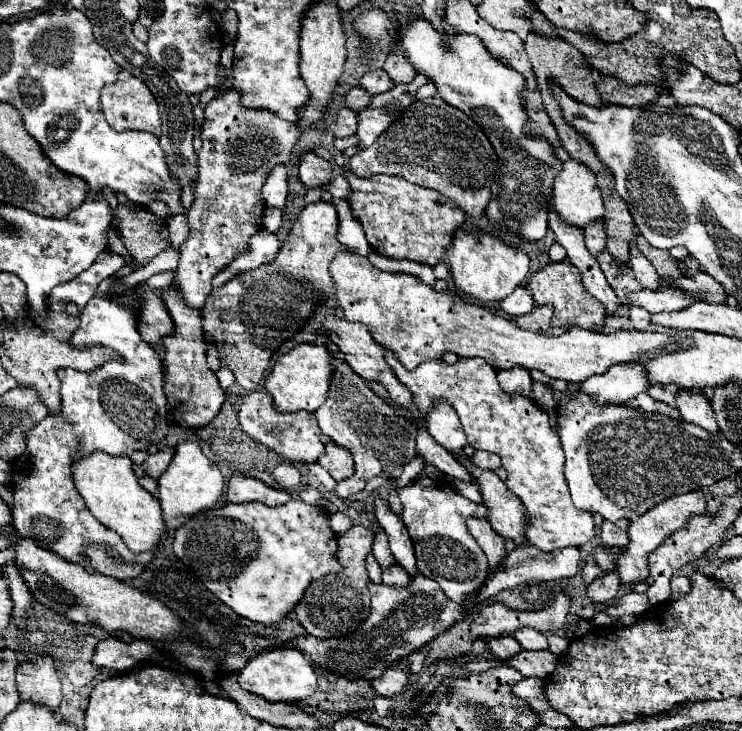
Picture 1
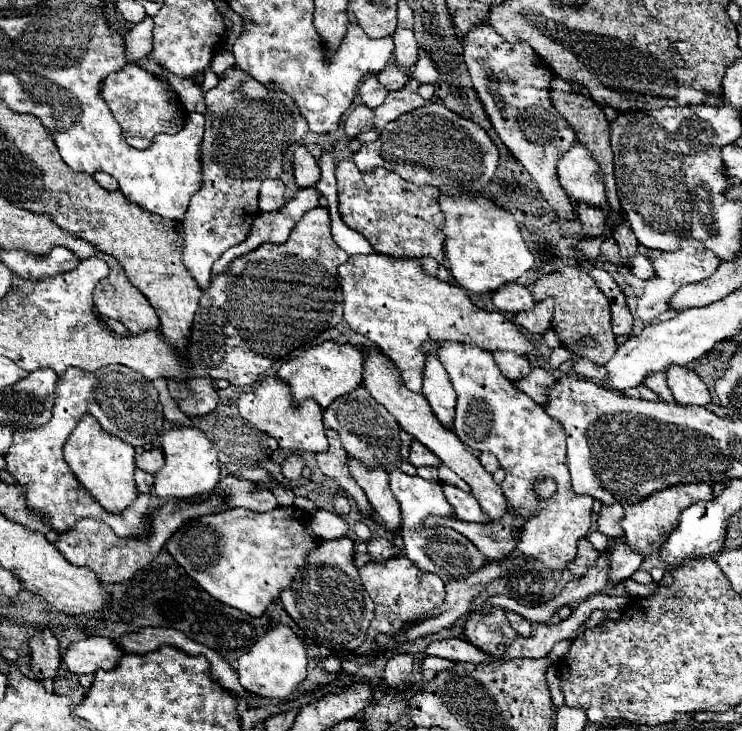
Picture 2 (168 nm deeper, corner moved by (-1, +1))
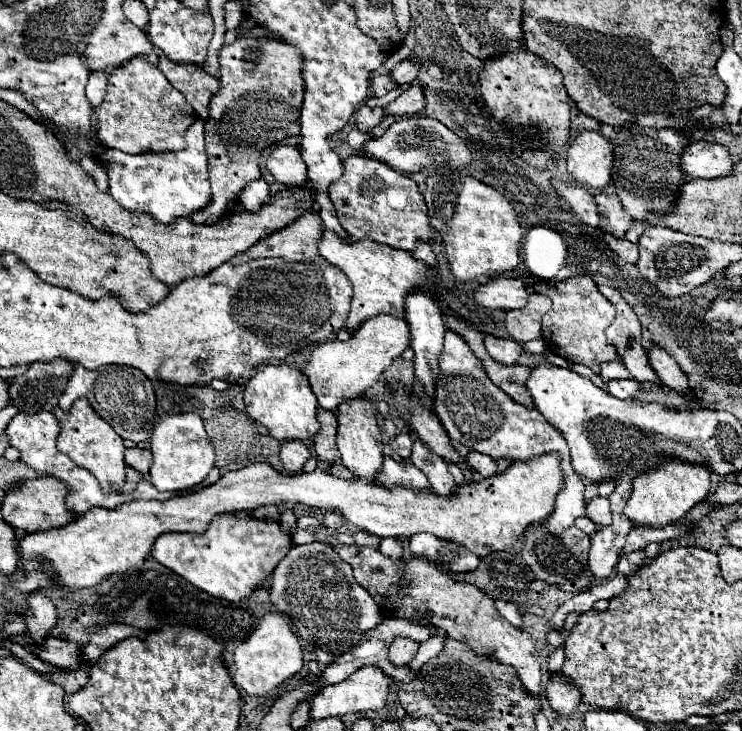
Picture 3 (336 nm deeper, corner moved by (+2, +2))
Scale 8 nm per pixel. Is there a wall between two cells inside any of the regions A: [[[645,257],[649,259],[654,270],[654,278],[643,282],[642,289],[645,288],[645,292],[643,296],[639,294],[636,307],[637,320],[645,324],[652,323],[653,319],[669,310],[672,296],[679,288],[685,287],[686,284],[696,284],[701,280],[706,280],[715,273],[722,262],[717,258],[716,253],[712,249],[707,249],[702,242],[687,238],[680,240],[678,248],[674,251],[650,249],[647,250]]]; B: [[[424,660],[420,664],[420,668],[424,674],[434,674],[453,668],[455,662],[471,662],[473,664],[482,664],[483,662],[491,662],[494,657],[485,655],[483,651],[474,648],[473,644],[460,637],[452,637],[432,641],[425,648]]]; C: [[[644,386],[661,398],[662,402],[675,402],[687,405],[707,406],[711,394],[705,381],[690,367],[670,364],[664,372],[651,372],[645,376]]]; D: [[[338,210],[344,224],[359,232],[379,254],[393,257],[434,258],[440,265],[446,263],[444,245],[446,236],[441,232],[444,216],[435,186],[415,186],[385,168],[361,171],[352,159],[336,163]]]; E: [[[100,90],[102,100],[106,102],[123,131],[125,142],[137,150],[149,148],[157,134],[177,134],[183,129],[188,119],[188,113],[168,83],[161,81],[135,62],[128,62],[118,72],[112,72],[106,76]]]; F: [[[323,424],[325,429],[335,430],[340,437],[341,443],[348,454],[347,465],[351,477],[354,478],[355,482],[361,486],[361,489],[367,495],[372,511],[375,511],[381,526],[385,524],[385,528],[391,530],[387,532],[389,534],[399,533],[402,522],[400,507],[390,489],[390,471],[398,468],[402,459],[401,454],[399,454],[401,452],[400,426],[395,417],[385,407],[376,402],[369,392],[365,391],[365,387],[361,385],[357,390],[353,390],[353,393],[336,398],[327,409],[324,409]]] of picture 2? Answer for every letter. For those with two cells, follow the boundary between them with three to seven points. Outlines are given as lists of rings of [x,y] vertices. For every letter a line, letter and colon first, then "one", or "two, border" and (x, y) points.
A: one
B: two, border (426, 657), (444, 657), (454, 662)
C: two, border (664, 372), (666, 385), (676, 400)
D: one
E: one
F: two, border (348, 456), (357, 457), (369, 466), (381, 464), (389, 471)

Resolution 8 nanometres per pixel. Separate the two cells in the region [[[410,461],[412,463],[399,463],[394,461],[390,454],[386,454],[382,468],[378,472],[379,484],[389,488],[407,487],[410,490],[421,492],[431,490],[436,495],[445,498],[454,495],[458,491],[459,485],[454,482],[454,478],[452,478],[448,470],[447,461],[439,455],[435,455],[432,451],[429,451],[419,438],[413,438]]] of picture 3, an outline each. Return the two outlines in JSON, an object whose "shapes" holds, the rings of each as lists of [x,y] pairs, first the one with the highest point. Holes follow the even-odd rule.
{"shapes":[[[[413,438],[410,461],[426,474],[431,491],[436,495],[447,498],[458,491],[459,485],[454,482],[447,461],[429,451],[419,438]]],[[[390,454],[384,456],[382,468],[378,472],[379,484],[385,487],[407,487],[414,491],[429,491],[430,483],[426,474],[417,469],[412,463],[399,463],[391,458]]]]}

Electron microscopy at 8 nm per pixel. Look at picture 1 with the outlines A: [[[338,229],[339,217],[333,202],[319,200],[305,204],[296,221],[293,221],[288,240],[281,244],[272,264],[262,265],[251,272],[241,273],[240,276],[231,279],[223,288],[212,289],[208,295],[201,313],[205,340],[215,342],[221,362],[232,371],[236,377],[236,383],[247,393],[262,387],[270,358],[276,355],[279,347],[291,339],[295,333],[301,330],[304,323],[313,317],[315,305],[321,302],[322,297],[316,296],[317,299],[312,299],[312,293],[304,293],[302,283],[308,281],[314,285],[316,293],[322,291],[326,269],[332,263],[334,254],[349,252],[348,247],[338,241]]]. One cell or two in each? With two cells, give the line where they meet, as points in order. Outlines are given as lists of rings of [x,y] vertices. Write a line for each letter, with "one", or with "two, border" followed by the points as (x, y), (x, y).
A: one

